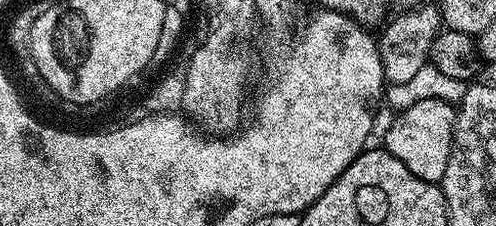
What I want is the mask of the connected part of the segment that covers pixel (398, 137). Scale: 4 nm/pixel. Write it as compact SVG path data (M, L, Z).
M421 100L413 104L413 108L405 108L394 115L391 127L384 136L382 145L413 176L417 176L426 182L442 183L445 176L445 164L449 164L449 152L453 144L453 132L455 131L456 107L448 100Z

